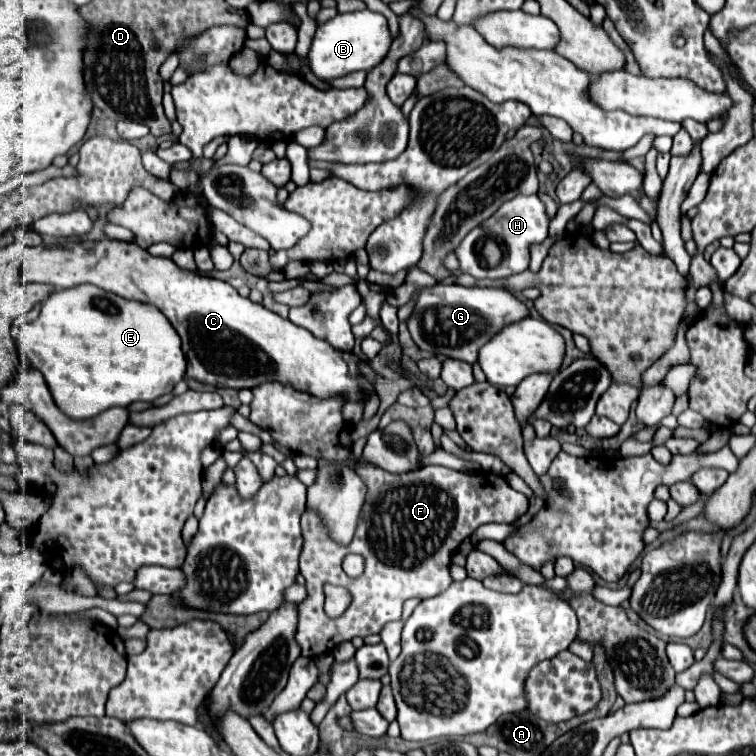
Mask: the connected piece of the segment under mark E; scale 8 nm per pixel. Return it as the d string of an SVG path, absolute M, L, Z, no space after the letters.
M78 285L50 293L34 321L20 327L10 325L10 337L16 339L20 353L30 359L32 367L44 375L60 411L72 419L90 419L112 407L128 407L134 401L154 401L166 391L170 393L186 373L180 337L156 307L128 301L94 285Z

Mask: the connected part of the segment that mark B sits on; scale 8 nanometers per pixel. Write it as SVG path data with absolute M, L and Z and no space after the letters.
M370 9L354 11L354 13L338 13L328 23L318 25L312 39L312 47L308 51L308 65L312 73L322 81L332 81L360 69L370 71L386 57L390 49L390 41L392 35L388 31L388 23L384 15L374 13Z

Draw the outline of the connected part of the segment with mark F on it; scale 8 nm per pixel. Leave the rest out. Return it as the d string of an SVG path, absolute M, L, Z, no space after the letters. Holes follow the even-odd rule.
M366 465L356 469L362 475L368 495L360 511L360 521L350 545L338 545L330 539L328 531L322 527L308 527L306 517L320 517L316 509L306 509L302 515L302 535L304 535L304 555L299 559L300 574L306 575L308 599L298 605L298 627L296 643L302 649L302 657L316 657L320 653L332 651L338 643L350 641L354 637L366 637L378 633L386 623L402 619L402 603L410 597L436 597L452 585L450 575L450 557L460 547L460 543L470 537L484 523L514 523L528 511L528 499L514 491L508 481L494 473L462 473L448 467L428 465L404 475L392 475L378 467ZM348 553L362 553L366 559L366 569L362 577L348 577L342 571L342 559ZM324 583L346 587L352 593L352 605L338 619L328 619L324 613Z

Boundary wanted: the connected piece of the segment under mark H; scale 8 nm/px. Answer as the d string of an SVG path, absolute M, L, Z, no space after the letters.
M516 195L514 199L506 201L490 219L474 227L454 249L460 261L460 271L472 275L474 279L504 279L526 271L530 263L528 247L532 243L542 243L548 237L548 223L550 217L538 195Z

